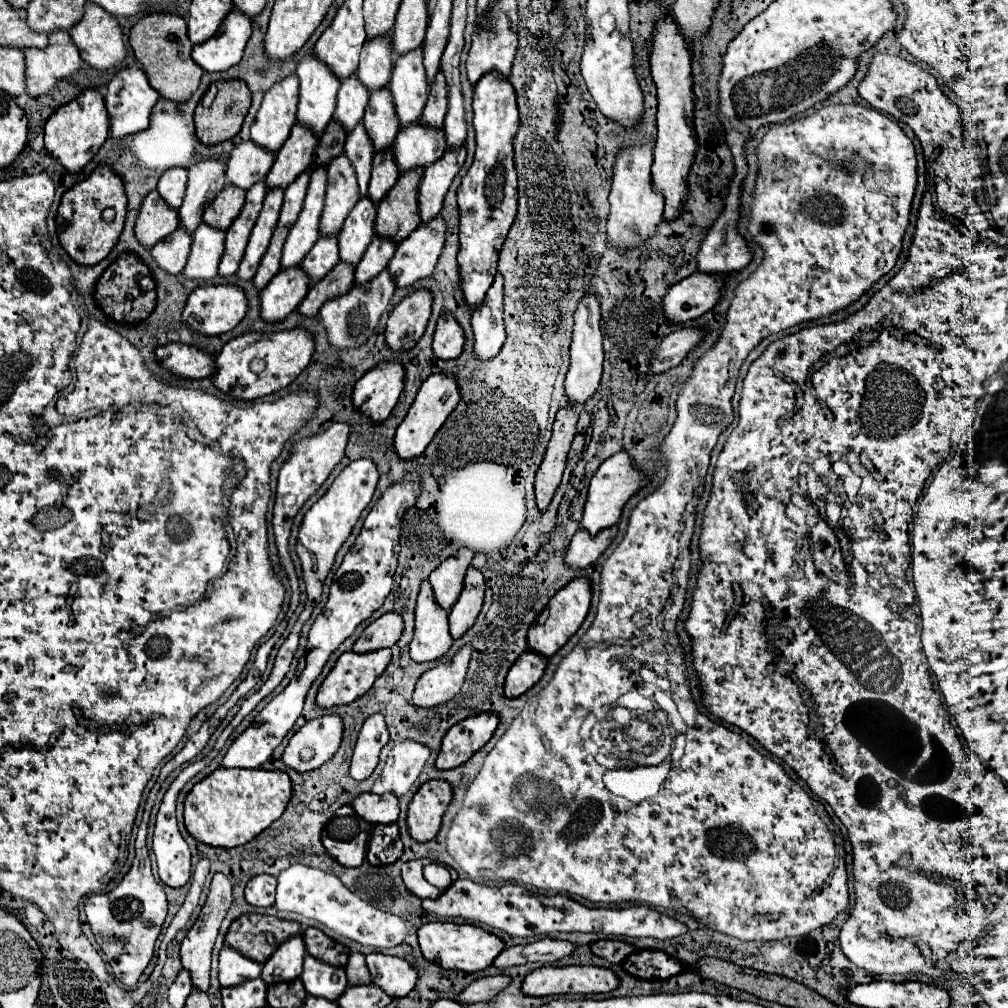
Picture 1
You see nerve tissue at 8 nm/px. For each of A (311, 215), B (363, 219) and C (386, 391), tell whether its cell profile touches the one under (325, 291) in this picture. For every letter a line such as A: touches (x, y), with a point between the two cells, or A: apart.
A: apart
B: touches (347, 262)
C: apart

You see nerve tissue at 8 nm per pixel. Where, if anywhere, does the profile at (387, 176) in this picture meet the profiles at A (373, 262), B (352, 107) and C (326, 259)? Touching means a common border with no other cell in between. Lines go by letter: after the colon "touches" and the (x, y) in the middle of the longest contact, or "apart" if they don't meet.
A: apart
B: apart
C: apart

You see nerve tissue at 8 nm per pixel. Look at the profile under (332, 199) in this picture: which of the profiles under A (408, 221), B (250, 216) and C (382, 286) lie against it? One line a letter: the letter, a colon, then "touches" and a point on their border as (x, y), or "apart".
A: apart
B: apart
C: apart

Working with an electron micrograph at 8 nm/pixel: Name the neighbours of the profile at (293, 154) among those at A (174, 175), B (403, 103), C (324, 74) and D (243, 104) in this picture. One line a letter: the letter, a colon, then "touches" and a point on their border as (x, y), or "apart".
A: apart
B: apart
C: touches (308, 129)
D: apart

